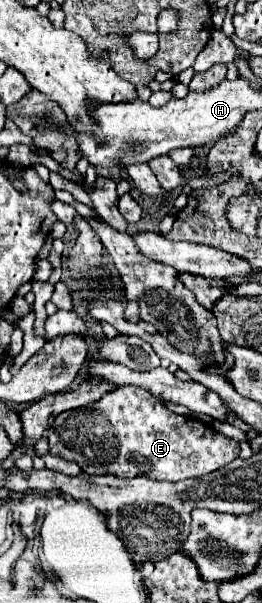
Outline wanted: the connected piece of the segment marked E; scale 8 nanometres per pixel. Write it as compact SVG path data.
M121 386L89 406L61 412L49 426L47 440L49 440L49 454L73 460L81 466L81 470L89 474L113 474L117 478L147 476L151 480L169 480L169 482L179 482L185 478L203 476L213 470L219 470L229 462L233 462L241 452L239 442L225 438L223 434L215 432L209 424L193 416L181 416L167 410L161 402L157 402L157 398L153 398L153 394L149 394L149 390L141 390L139 386Z

